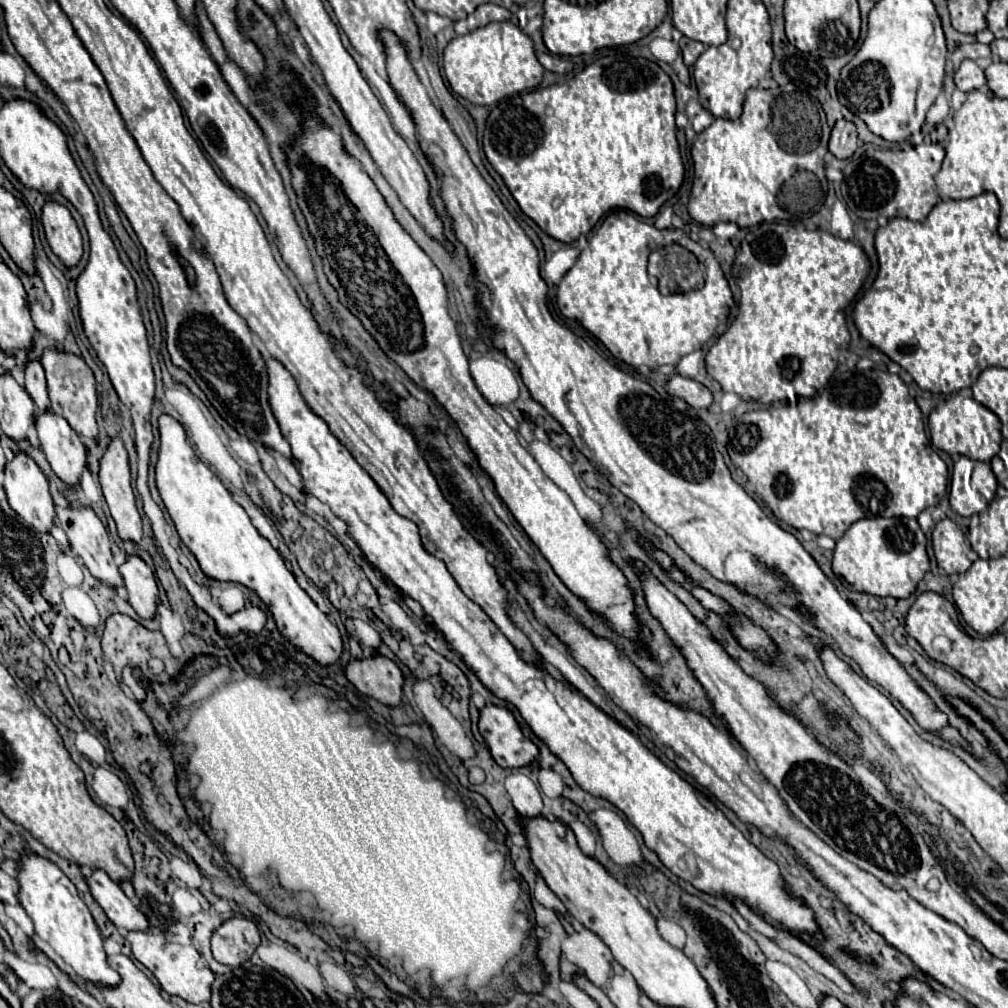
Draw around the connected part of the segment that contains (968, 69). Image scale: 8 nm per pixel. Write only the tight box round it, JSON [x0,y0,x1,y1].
[955,60,985,92]

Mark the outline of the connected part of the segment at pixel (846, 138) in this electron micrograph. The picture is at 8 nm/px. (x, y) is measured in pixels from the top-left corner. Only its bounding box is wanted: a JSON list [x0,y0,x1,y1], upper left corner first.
[829,122,857,158]

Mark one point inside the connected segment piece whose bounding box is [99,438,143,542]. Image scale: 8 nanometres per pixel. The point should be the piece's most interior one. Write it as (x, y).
(115, 476)

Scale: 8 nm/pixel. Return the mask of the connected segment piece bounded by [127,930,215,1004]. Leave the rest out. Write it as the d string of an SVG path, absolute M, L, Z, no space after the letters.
M127 932L127 940L133 946L133 956L147 966L153 976L159 980L161 988L167 994L175 994L191 1004L209 1002L211 998L211 982L215 980L215 974L209 968L199 968L199 952L193 946L179 946L179 944L167 944L163 936L147 932Z

